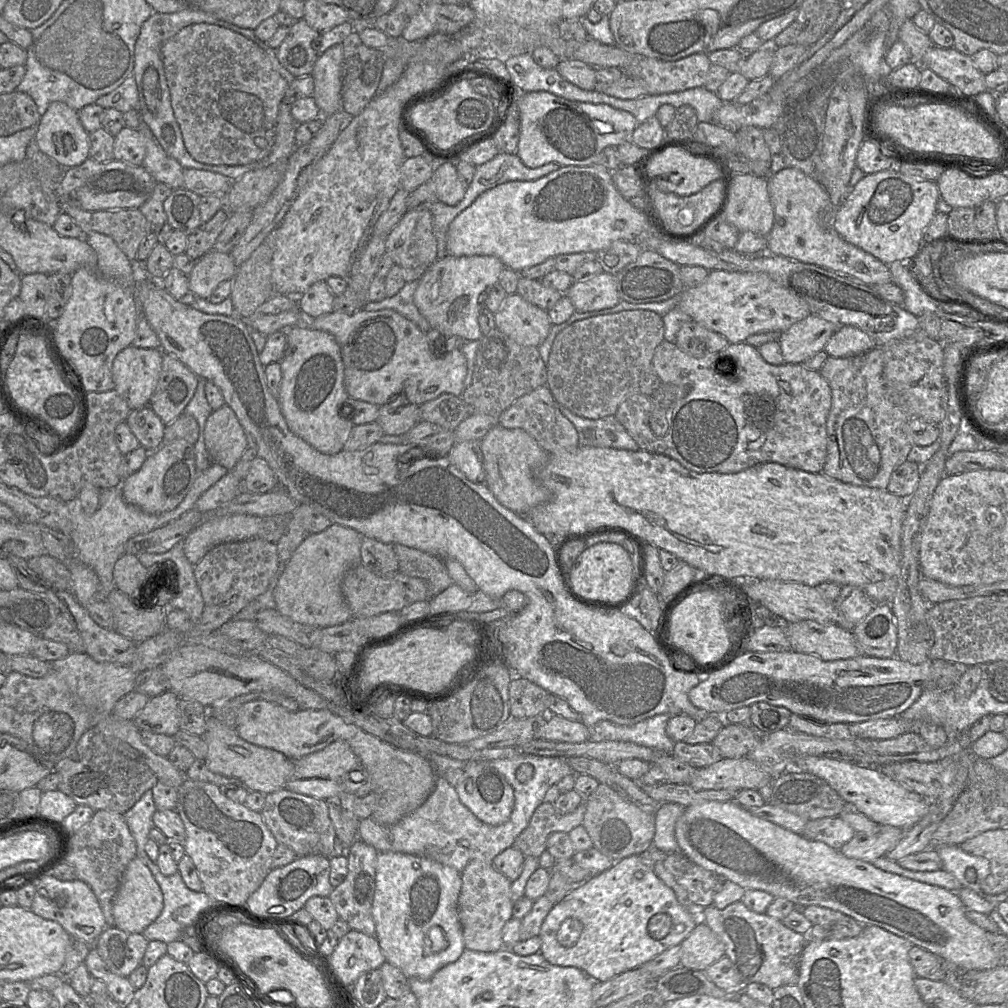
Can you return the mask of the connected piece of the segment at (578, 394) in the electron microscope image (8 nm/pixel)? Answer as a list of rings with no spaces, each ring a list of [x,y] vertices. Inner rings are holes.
[[[623,310],[575,321],[554,339],[546,364],[546,385],[559,406],[566,407],[578,416],[599,419],[615,415],[624,399],[638,393],[651,396],[663,383],[652,367],[654,353],[663,340],[663,319],[651,310]]]

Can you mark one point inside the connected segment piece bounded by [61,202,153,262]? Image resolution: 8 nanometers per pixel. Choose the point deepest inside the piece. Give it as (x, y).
(127, 227)

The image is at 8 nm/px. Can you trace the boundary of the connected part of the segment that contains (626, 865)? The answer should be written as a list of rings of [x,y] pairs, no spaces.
[[[639,855],[623,858],[606,871],[575,885],[544,919],[539,937],[540,953],[551,964],[575,967],[594,982],[608,981],[626,971],[640,967],[665,950],[680,945],[691,933],[699,917],[688,906],[681,905],[674,891],[654,873],[653,864]]]

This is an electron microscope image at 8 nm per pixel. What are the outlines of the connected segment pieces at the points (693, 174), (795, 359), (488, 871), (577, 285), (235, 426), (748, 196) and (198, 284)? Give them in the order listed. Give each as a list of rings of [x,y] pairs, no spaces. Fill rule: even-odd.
[[[677,147],[652,157],[644,171],[658,189],[680,196],[695,194],[720,179],[720,170],[714,162],[695,158]]]
[[[816,315],[794,323],[790,328],[780,333],[780,344],[783,363],[800,363],[805,359],[824,350],[830,337],[843,324],[824,320]]]
[[[471,860],[460,873],[462,886],[458,897],[458,918],[466,949],[478,952],[496,952],[504,947],[502,929],[512,916],[511,881],[492,864]]]
[[[602,272],[588,280],[573,282],[565,294],[579,312],[612,308],[620,301],[616,277],[607,272]]]
[[[228,405],[211,412],[204,427],[204,443],[212,463],[231,471],[248,448],[235,413]]]
[[[752,174],[735,175],[722,216],[740,232],[752,231],[767,238],[774,223],[767,178]]]
[[[212,249],[196,260],[188,275],[189,291],[194,296],[208,299],[221,282],[232,280],[236,272],[237,267],[229,253]]]

